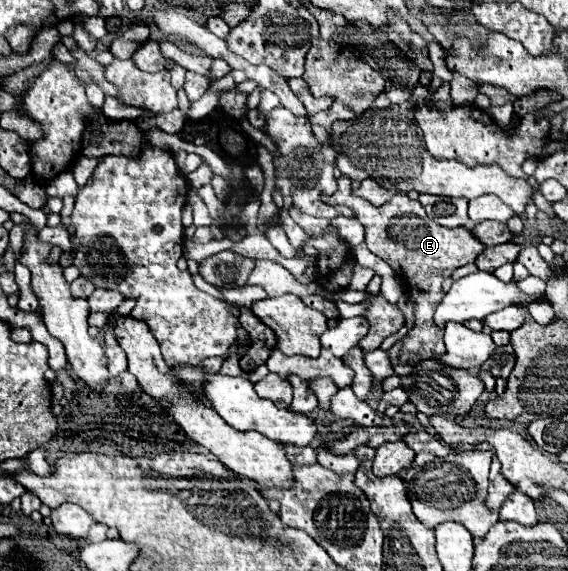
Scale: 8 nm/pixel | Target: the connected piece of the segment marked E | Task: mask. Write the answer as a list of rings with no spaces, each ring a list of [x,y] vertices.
[[[346,175],[340,177],[338,191],[332,197],[324,195],[322,199],[326,199],[326,203],[330,205],[346,205],[354,209],[356,219],[366,229],[366,247],[396,271],[396,275],[402,279],[402,285],[406,279],[404,291],[414,303],[414,327],[402,339],[402,353],[412,355],[408,365],[416,365],[422,359],[436,359],[444,355],[444,327],[438,327],[434,323],[434,309],[444,297],[442,281],[448,279],[458,267],[474,263],[474,259],[484,251],[484,245],[466,227],[448,229],[434,223],[426,215],[424,207],[418,201],[410,201],[406,195],[394,193],[394,197],[386,205],[372,207],[366,199],[352,195],[350,179]]]

